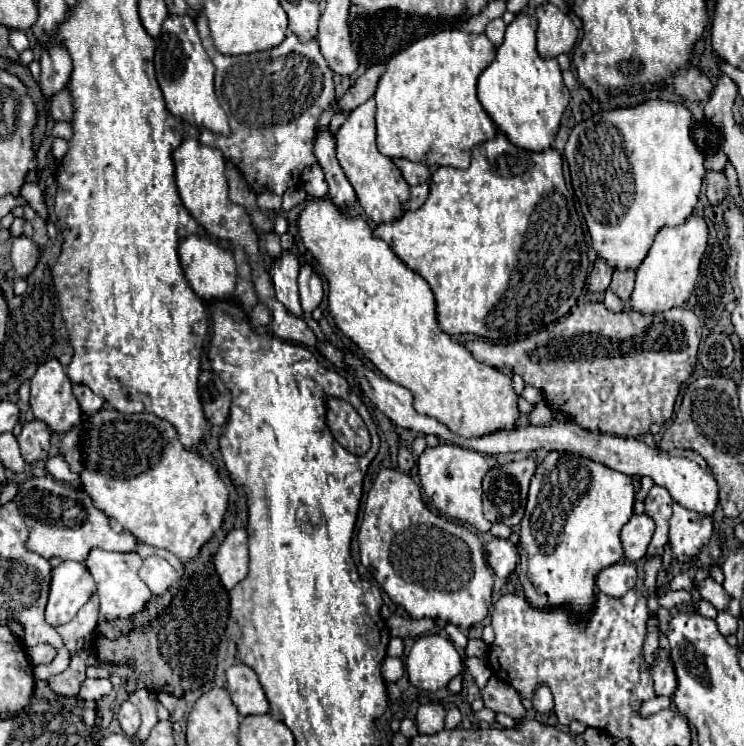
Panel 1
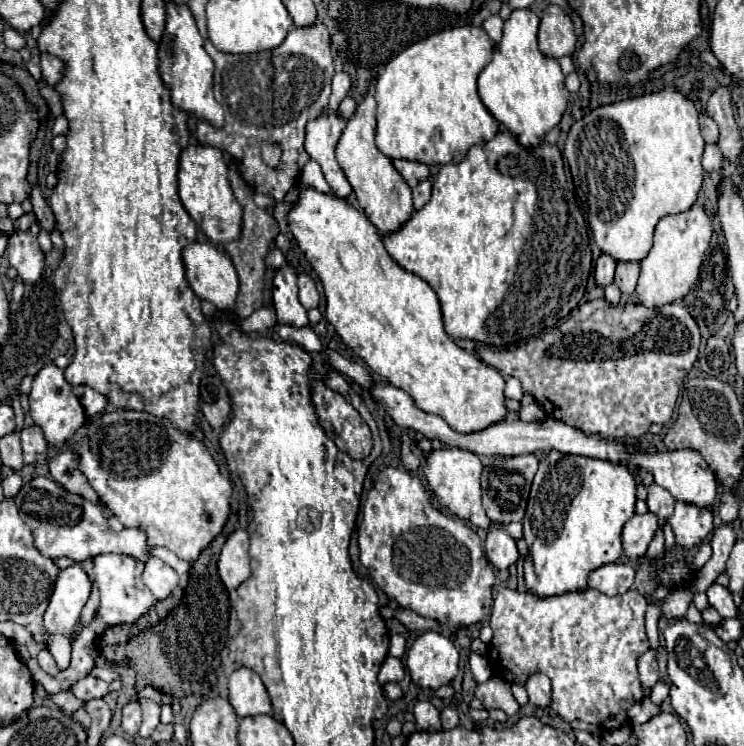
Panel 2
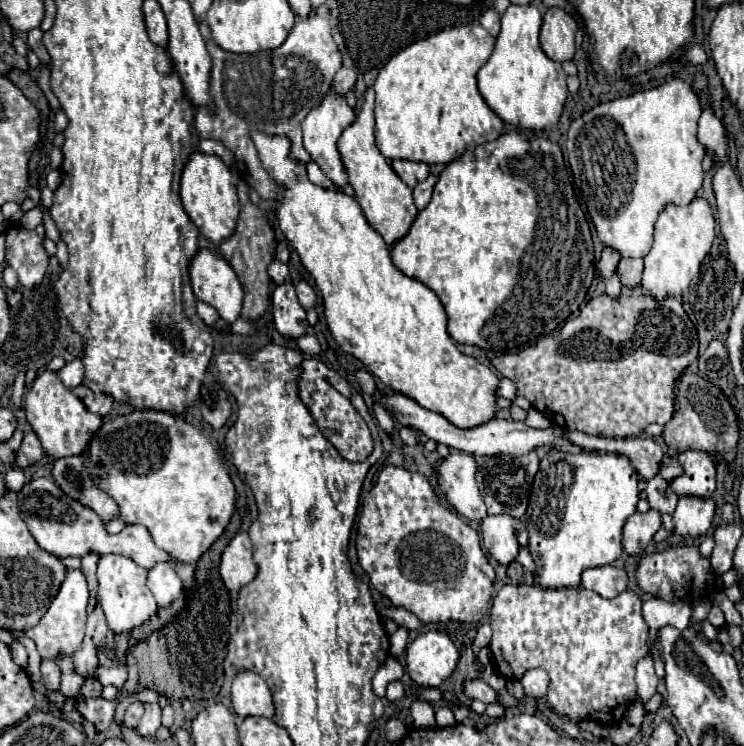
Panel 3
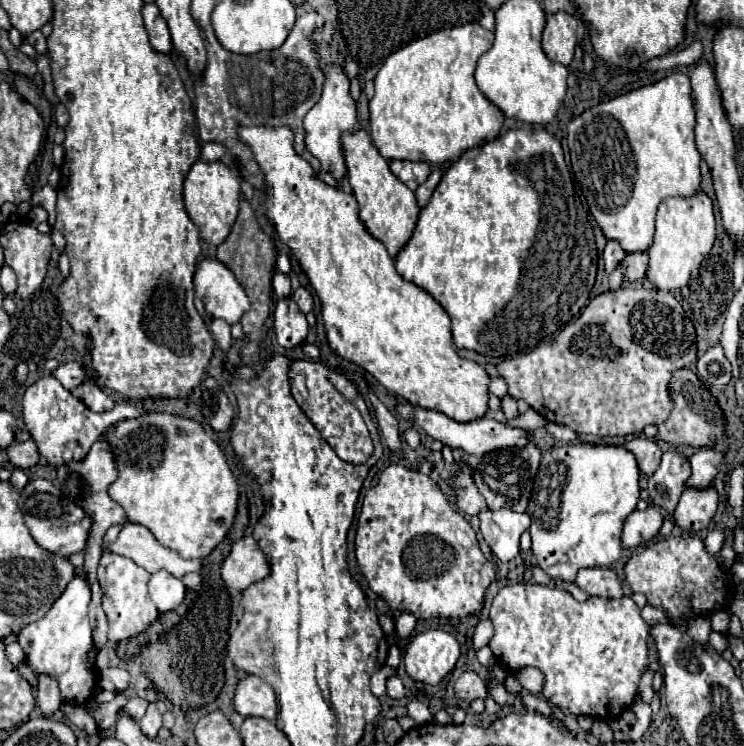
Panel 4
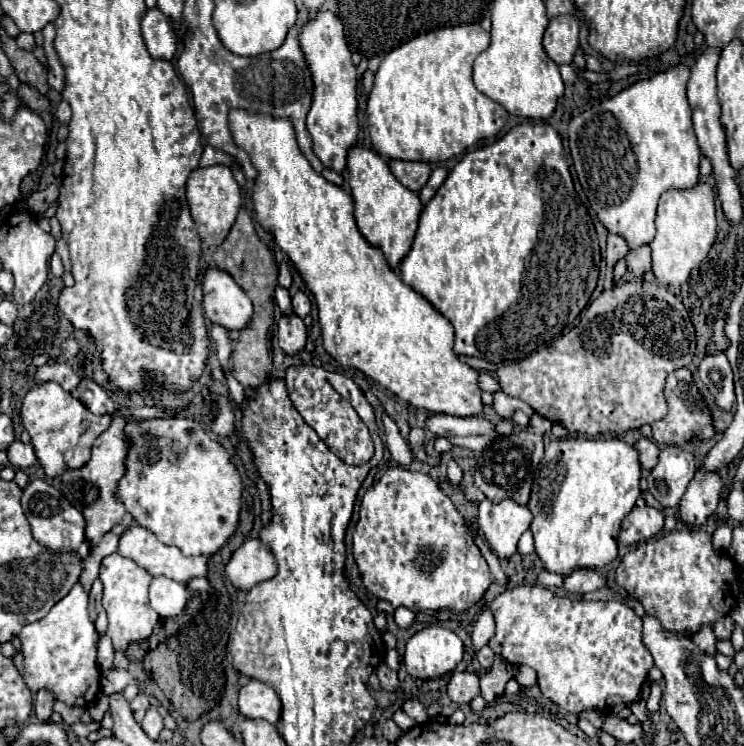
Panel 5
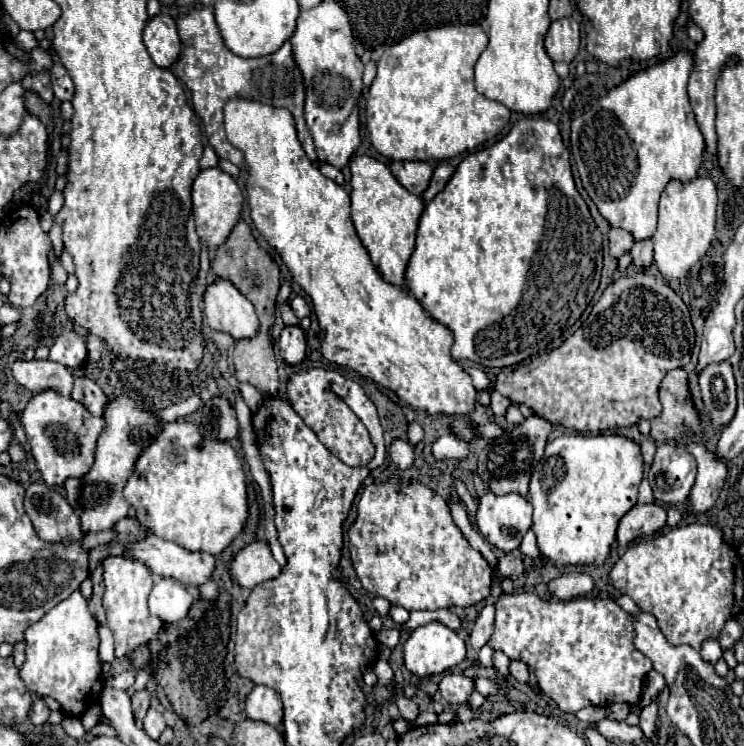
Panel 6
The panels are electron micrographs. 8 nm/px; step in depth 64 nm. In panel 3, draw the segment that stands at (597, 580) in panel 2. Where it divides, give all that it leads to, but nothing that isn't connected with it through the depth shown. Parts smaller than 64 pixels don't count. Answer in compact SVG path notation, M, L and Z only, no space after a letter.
M612 564L600 566L600 568L590 568L582 574L582 588L594 590L604 598L616 598L622 594L628 586L628 572L622 568L616 568Z

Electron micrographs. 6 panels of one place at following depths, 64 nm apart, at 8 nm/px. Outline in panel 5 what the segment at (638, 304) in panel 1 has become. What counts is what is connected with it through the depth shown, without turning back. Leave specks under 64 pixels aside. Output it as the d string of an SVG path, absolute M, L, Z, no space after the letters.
M696 184L690 190L668 190L662 194L656 214L656 238L652 240L652 272L656 280L664 286L680 286L688 280L692 268L696 268L710 252L716 238L716 208L714 208L714 192L708 184Z

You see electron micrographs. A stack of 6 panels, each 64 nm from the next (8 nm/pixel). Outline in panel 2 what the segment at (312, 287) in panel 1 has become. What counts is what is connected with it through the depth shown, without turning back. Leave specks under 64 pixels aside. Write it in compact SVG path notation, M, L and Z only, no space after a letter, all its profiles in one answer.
M308 274L298 276L298 288L300 288L300 302L306 310L312 310L320 302L320 292L316 288L316 282Z

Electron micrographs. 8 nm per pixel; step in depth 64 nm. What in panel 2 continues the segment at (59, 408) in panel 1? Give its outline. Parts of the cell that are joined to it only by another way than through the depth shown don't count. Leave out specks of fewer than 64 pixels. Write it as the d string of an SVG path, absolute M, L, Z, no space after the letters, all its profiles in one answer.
M56 364L44 366L34 376L32 392L30 392L30 416L44 430L48 444L54 444L56 448L62 446L72 436L72 432L86 422L86 414L84 414L80 400L72 394L72 388L66 382L64 372Z

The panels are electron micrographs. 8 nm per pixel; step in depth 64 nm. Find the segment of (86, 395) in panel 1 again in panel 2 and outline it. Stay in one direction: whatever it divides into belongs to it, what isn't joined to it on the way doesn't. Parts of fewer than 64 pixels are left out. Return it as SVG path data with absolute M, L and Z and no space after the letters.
M74 386L72 390L74 390L74 394L78 396L80 404L84 406L84 412L86 412L88 416L98 416L98 414L104 412L104 408L106 408L106 404L108 404L106 396L94 392L94 390L88 388L88 386Z

